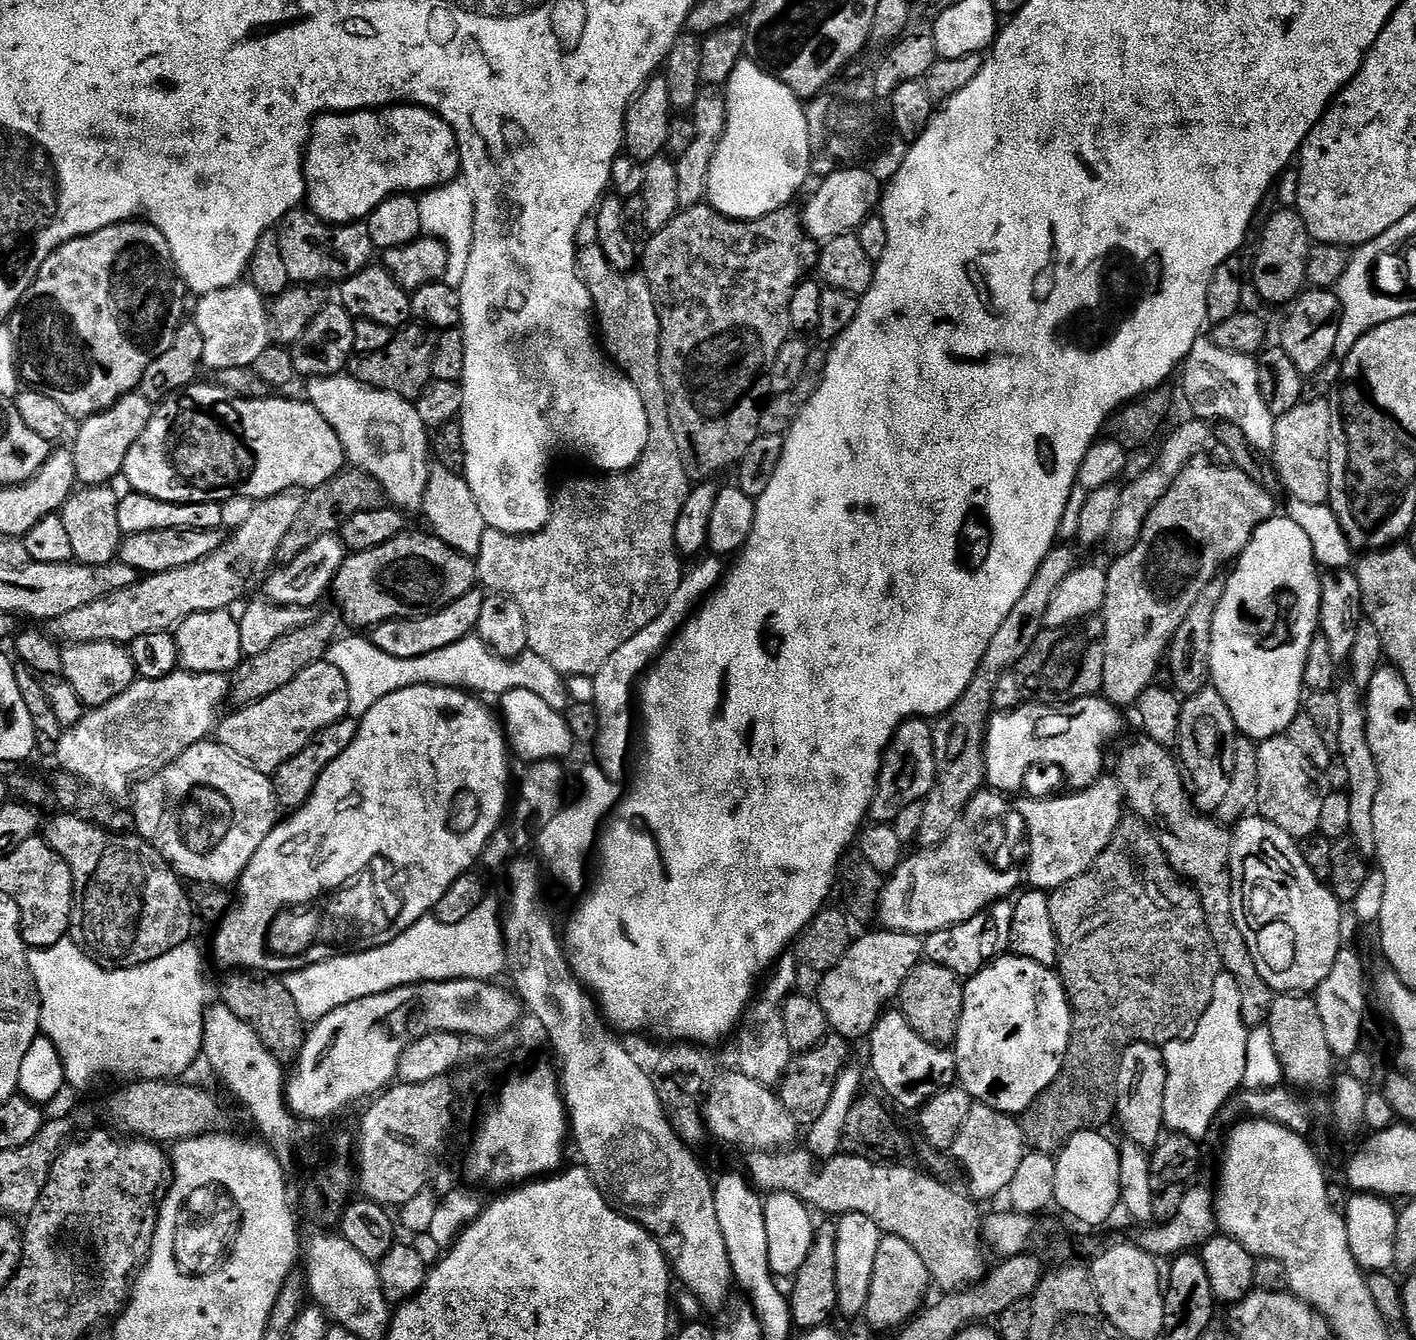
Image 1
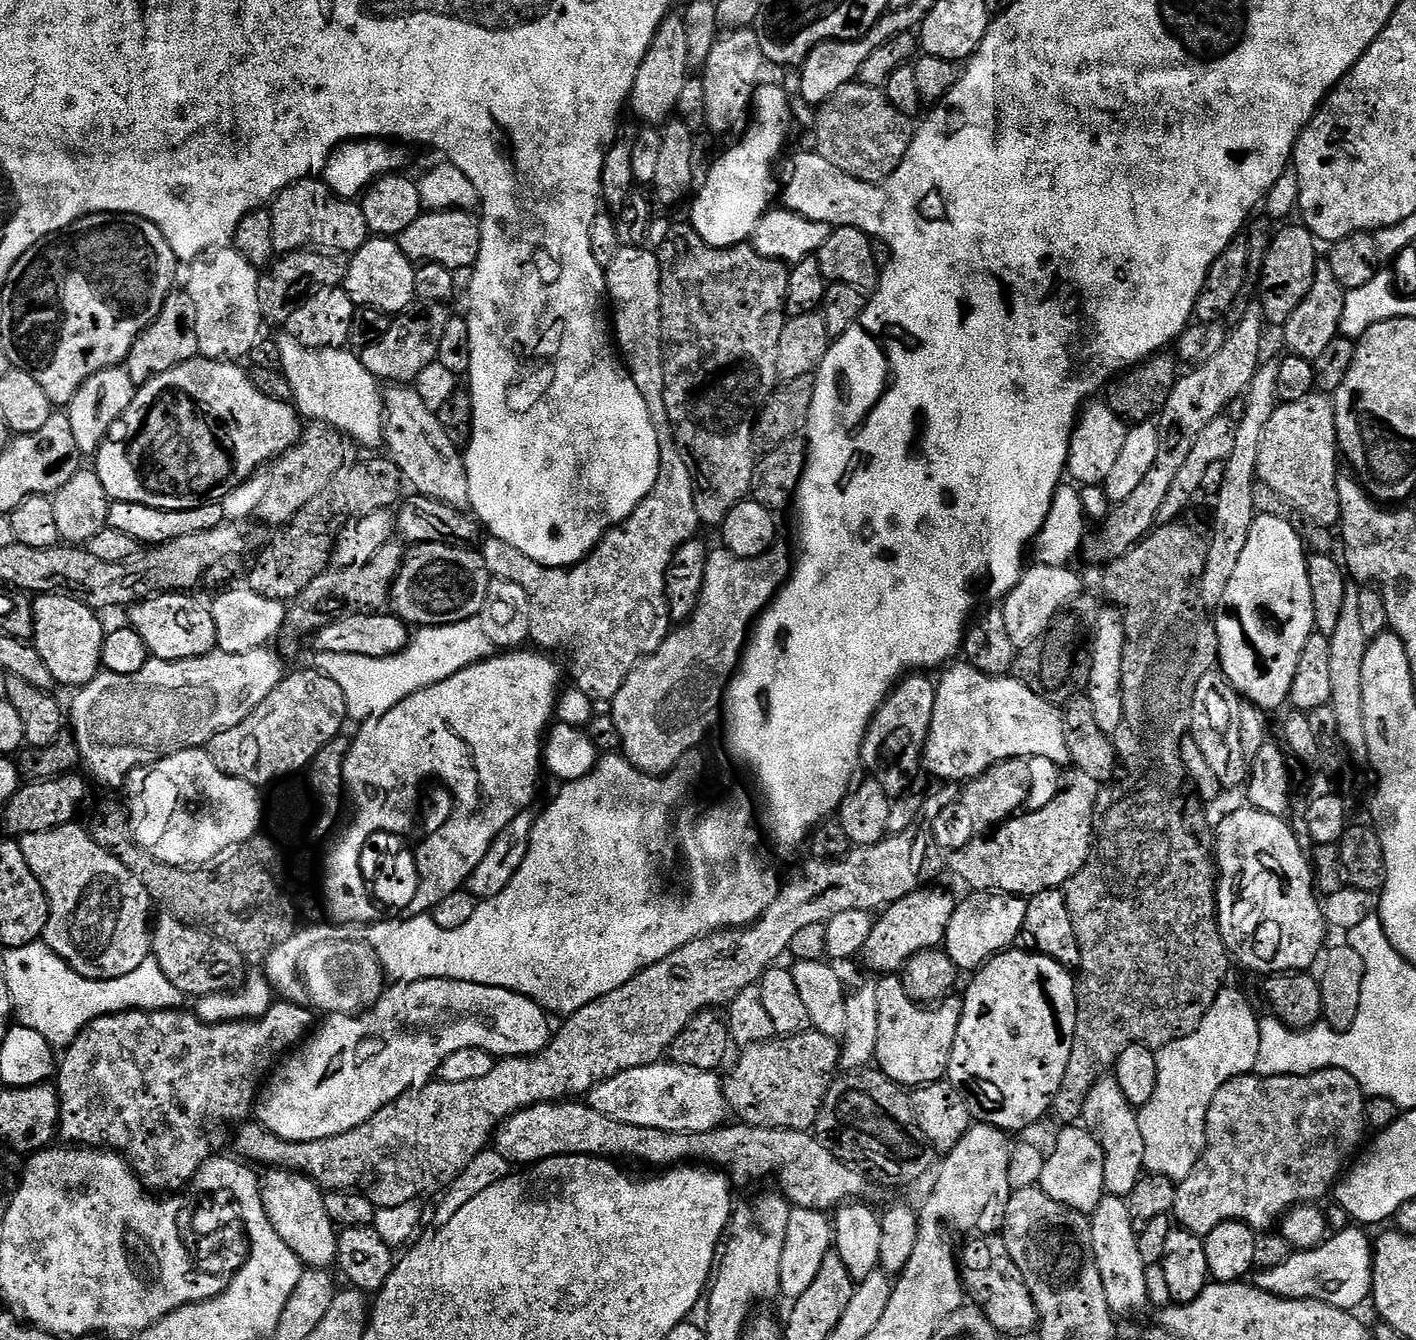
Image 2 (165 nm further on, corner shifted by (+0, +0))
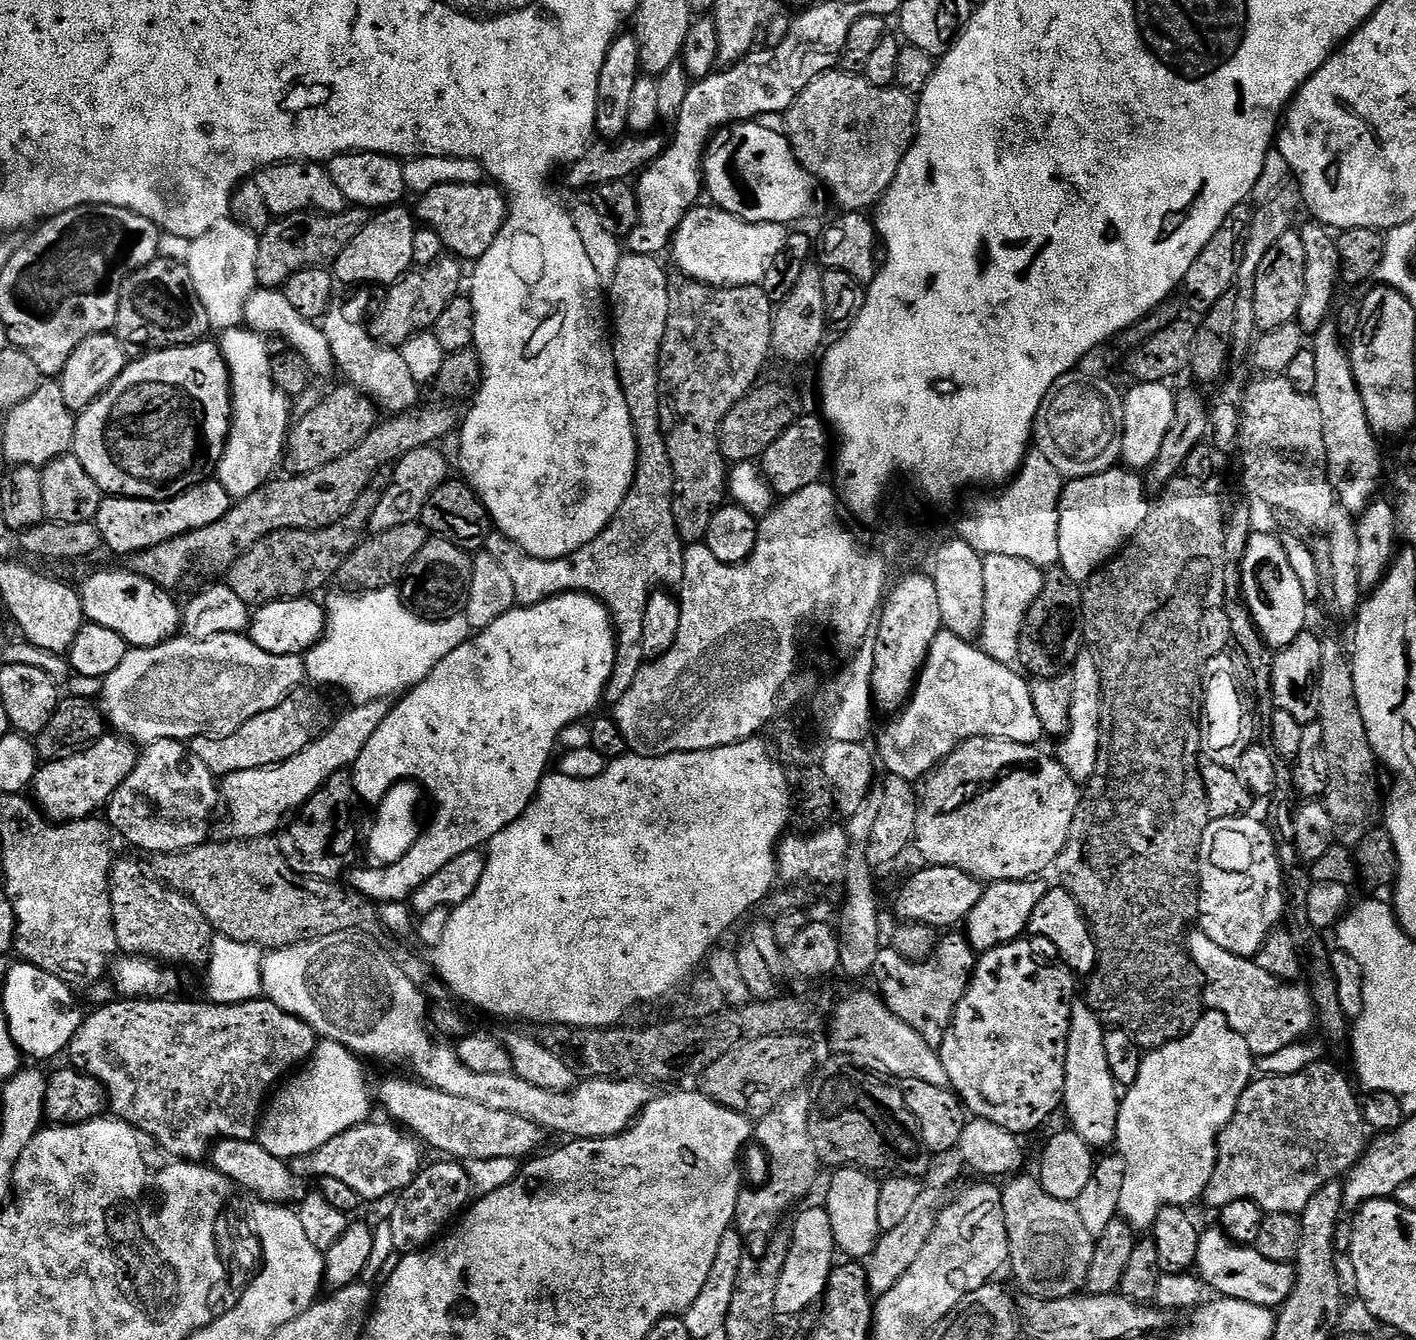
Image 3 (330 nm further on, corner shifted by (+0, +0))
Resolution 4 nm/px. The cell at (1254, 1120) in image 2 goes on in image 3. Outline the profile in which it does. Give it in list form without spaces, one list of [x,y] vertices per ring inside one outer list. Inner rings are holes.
[[[1323,1062],[1314,1063],[1310,1065],[1309,1068],[1303,1068],[1298,1074],[1286,1074],[1285,1076],[1264,1074],[1259,1078],[1253,1079],[1248,1089],[1240,1096],[1234,1118],[1230,1118],[1230,1122],[1222,1130],[1220,1140],[1216,1144],[1216,1165],[1214,1166],[1214,1174],[1210,1178],[1210,1182],[1204,1191],[1202,1197],[1203,1203],[1208,1203],[1213,1210],[1219,1210],[1230,1206],[1230,1202],[1249,1200],[1257,1204],[1265,1214],[1273,1212],[1274,1214],[1290,1214],[1294,1216],[1306,1210],[1306,1205],[1310,1203],[1310,1198],[1314,1198],[1314,1194],[1318,1194],[1318,1190],[1322,1190],[1322,1186],[1326,1186],[1331,1180],[1340,1180],[1341,1177],[1352,1171],[1354,1165],[1356,1165],[1356,1163],[1360,1161],[1361,1156],[1364,1155],[1370,1136],[1366,1131],[1364,1110],[1358,1096],[1356,1100],[1357,1089],[1354,1087],[1353,1081],[1351,1079],[1348,1081],[1347,1078],[1335,1068],[1335,1063],[1329,1063],[1330,1064],[1323,1064]]]

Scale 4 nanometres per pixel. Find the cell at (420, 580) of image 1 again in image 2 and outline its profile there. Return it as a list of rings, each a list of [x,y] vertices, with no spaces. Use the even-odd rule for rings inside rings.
[[[451,544],[411,545],[400,561],[400,569],[390,591],[390,604],[396,607],[393,608],[395,615],[408,626],[446,624],[457,619],[463,613],[460,611],[478,596],[478,560],[468,552],[471,551],[467,547]]]

